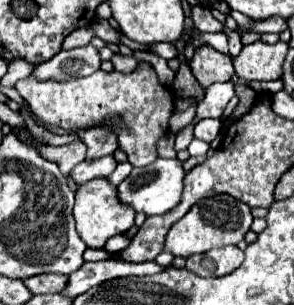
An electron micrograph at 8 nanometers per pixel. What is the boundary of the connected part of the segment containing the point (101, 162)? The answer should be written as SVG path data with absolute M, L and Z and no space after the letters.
M105 156L105 158L97 158L97 160L83 160L81 164L77 164L71 170L71 178L77 184L83 184L93 178L107 178L115 170L115 166L117 166L117 162L113 156Z

